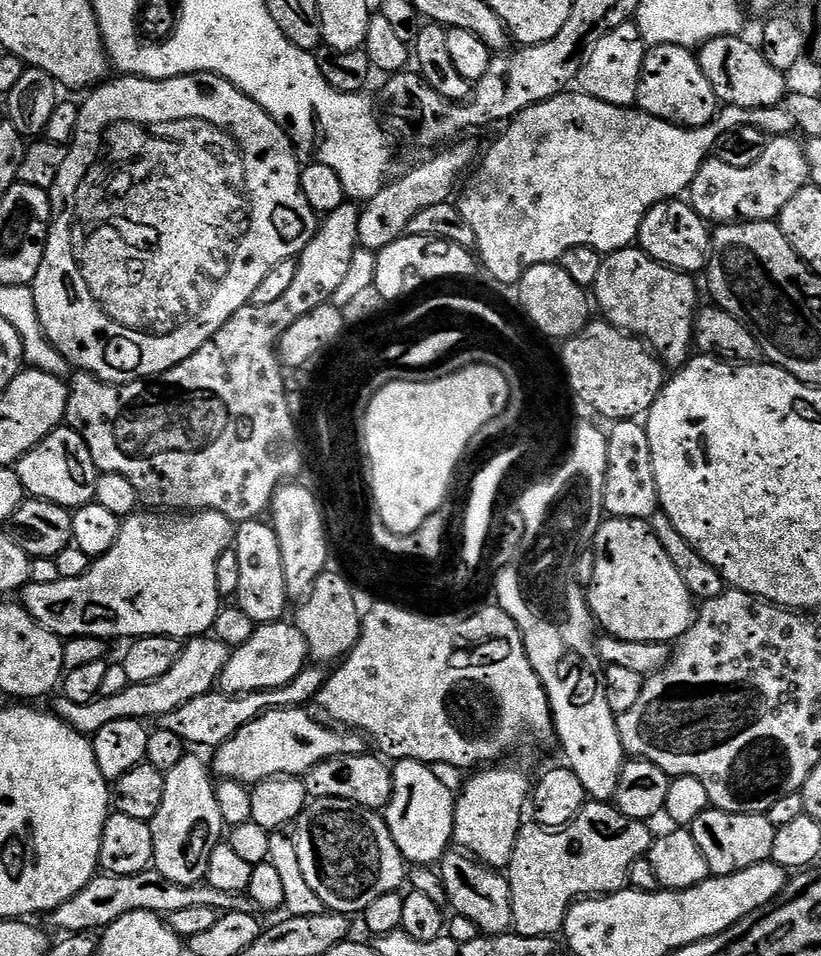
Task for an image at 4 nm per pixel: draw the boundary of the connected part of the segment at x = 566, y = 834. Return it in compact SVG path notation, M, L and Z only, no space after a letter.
M589 802L565 828L543 828L535 822L520 825L520 833L514 842L514 854L510 858L506 875L510 882L510 894L514 906L512 927L517 936L555 937L564 927L568 909L581 898L595 898L601 894L621 891L628 884L630 866L635 860L647 857L652 849L654 832L642 820L626 818L619 808L608 802Z

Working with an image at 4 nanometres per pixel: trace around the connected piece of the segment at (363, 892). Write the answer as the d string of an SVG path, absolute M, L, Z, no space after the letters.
M342 798L309 799L308 805L294 825L294 835L298 846L298 863L302 866L302 875L310 890L322 898L325 909L329 912L345 914L363 914L366 906L382 894L400 892L406 884L406 861L398 850L394 838L388 829L388 823L379 811L363 808Z

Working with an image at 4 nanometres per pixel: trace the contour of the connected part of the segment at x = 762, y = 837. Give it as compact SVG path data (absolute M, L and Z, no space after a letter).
M711 806L702 814L698 814L698 818L694 818L690 825L694 842L698 842L698 850L702 850L712 876L738 874L750 866L760 864L763 860L771 860L776 829L767 815L754 812L727 812Z

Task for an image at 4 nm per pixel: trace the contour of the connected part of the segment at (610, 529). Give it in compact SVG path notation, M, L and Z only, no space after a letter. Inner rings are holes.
M608 518L596 531L594 541L594 578L587 585L588 609L599 627L609 636L617 636L626 642L662 642L671 645L692 628L696 620L698 604L686 590L682 574L670 562L670 554L662 550L662 542L652 533L651 523L642 520L617 520Z

